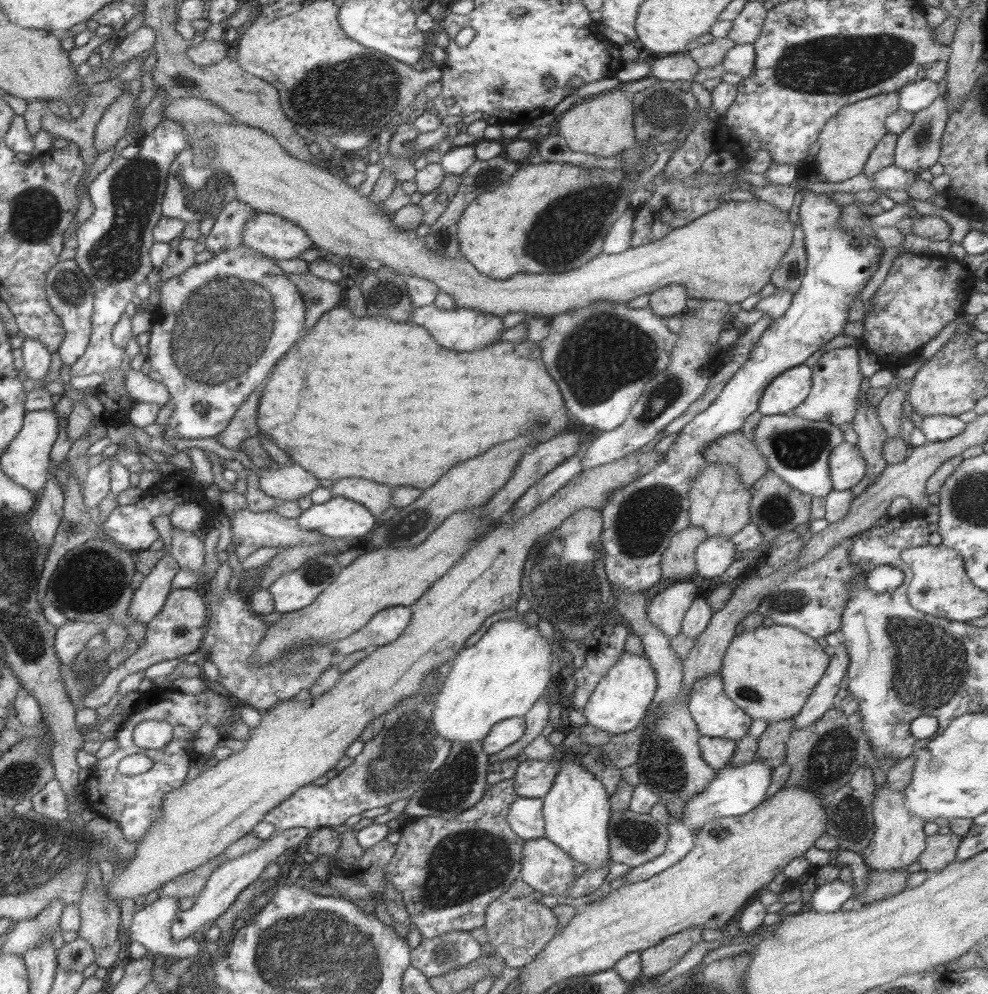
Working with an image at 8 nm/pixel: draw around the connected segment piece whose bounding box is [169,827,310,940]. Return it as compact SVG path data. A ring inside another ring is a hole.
M289 828L281 832L277 831L266 840L257 850L252 850L249 854L237 857L233 860L222 862L217 868L211 871L206 883L201 888L195 902L191 908L181 910L175 915L173 924L171 924L169 932L172 940L181 940L188 936L196 936L197 930L205 924L219 918L231 904L235 897L243 890L248 884L253 882L261 874L263 868L275 860L283 850L287 847L298 849L299 845L306 841L309 836L310 830L305 828Z

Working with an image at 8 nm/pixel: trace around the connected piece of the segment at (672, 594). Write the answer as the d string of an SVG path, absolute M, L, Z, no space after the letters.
M691 579L674 581L651 598L647 606L648 621L671 640L680 632L681 621L690 602L697 595L697 588Z

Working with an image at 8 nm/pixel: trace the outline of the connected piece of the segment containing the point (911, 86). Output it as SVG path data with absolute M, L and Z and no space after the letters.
M917 80L898 88L898 108L916 113L932 104L940 94L941 83Z

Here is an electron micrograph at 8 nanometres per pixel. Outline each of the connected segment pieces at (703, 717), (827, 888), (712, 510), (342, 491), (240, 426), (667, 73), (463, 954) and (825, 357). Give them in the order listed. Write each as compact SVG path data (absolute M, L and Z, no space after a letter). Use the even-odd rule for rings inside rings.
M713 673L713 676L703 676L693 682L689 690L689 700L687 700L688 712L691 719L697 725L697 731L700 736L721 737L722 739L741 740L749 730L749 725L753 720L737 708L735 704L723 692L723 680L719 673Z
M839 879L815 887L806 909L818 913L831 913L839 910L841 904L853 897L853 888Z
M707 463L697 478L691 480L688 492L688 519L691 525L702 528L707 536L730 537L750 522L750 492L727 463Z
M361 478L335 480L329 488L333 497L339 496L364 506L377 522L379 516L392 506L391 488L375 484L373 480L361 480Z
M264 384L256 388L234 412L229 424L214 436L221 446L239 451L238 446L245 438L257 436L257 405L263 389Z
M688 51L666 54L657 58L651 64L650 76L660 81L686 80L691 81L698 71L695 61L688 55Z
M451 931L430 939L422 938L415 949L410 950L410 965L429 978L464 967L482 955L481 945L473 939L469 931Z
M856 345L825 351L812 368L812 385L807 398L789 414L810 421L827 421L834 425L850 423L858 405L859 384L863 377L858 367Z

